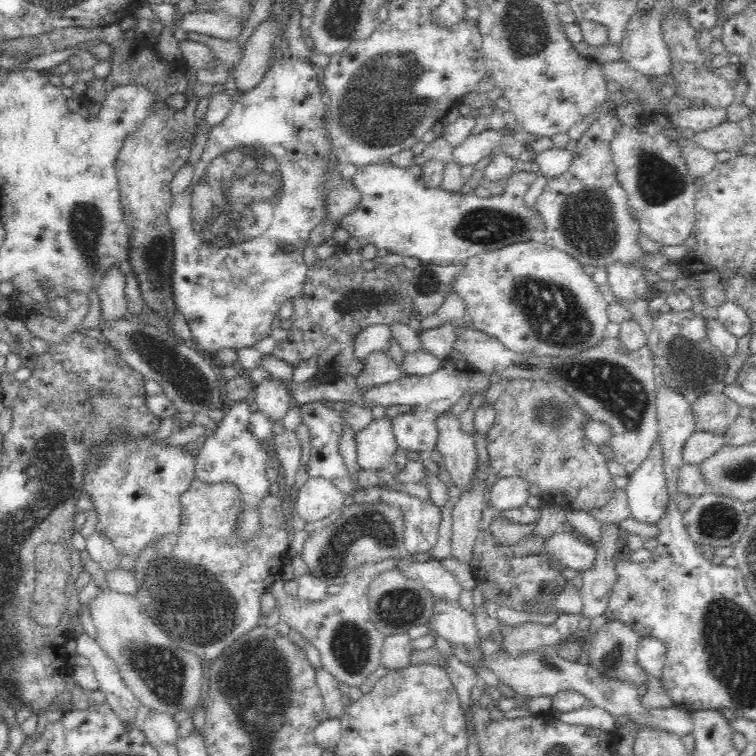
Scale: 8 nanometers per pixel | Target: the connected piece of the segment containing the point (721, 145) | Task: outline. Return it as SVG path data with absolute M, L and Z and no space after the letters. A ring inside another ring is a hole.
M726 121L720 126L698 131L692 140L702 148L718 153L723 150L736 153L738 147L744 142L744 131L738 123Z

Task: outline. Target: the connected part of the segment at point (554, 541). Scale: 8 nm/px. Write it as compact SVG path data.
M570 532L552 533L548 538L548 550L572 570L588 571L597 557L596 543L586 542Z

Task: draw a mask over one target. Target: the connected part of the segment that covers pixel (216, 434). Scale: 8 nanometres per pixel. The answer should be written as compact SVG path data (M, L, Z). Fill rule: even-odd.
M230 403L226 412L222 421L206 434L206 440L195 457L195 475L208 483L230 481L240 487L244 510L238 520L238 535L245 539L257 534L255 506L261 496L269 490L270 482L266 476L266 467L273 458L262 449L259 440L250 432L249 418L253 410L250 410L248 403Z

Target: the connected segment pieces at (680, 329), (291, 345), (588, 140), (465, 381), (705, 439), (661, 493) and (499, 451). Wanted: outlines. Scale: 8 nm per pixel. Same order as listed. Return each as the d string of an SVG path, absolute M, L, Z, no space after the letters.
M644 296L638 300L616 298L615 303L626 308L642 328L647 346L656 360L659 382L665 388L671 388L678 395L691 400L715 392L722 384L727 358L710 343L705 318L694 314L692 310L673 312L665 308L652 312L649 301L650 297Z
M343 244L334 247L334 253L326 260L318 259L307 272L302 290L293 300L292 328L288 338L277 344L271 354L261 354L253 346L238 348L237 360L243 368L252 370L268 356L276 356L291 366L312 355L320 355L318 370L329 379L342 381L344 375L358 375L363 361L354 358L354 338L364 327L372 324L392 326L396 322L408 324L417 313L421 317L434 315L450 294L450 282L460 265L422 263L414 270L403 265L395 268L382 264L371 272L363 269L360 250Z
M615 111L606 112L594 120L577 140L577 147L572 152L572 162L564 174L548 179L544 190L538 196L535 209L543 222L545 242L566 251L584 268L596 266L606 268L612 261L640 263L640 255L644 252L637 239L639 226L628 210L627 196L616 177L616 167L609 156L609 142L615 128L620 124Z
M443 359L438 370L425 374L424 376L403 374L396 380L380 383L368 387L362 392L362 408L372 411L375 407L382 409L390 406L400 407L408 405L411 411L406 414L398 414L392 420L393 433L397 440L398 447L408 451L417 451L427 455L436 449L438 442L439 416L446 413L454 404L464 398L466 394L476 396L490 388L490 373L477 369L466 360Z
M694 431L683 442L681 453L683 464L700 464L712 456L723 444L724 436L708 431Z
M657 440L650 456L630 474L625 493L632 520L650 525L658 524L664 518L670 506L670 493Z
M507 380L493 408L494 426L485 436L491 472L499 477L518 475L528 484L538 485L542 493L558 496L556 502L568 502L568 508L588 510L601 507L614 496L616 485L608 473L607 459L596 443L585 438L583 424L589 417L563 390L540 381Z

